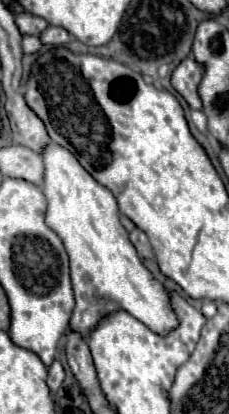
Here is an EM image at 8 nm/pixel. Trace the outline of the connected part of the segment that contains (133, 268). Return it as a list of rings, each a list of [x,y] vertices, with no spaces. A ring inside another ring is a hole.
[[[49,144],[43,152],[45,182],[43,194],[49,202],[45,222],[63,240],[71,262],[71,282],[75,292],[75,310],[69,320],[69,332],[81,334],[83,340],[99,322],[119,310],[129,312],[159,336],[167,336],[179,326],[165,286],[145,268],[119,222],[115,196],[79,164],[63,146]]]

